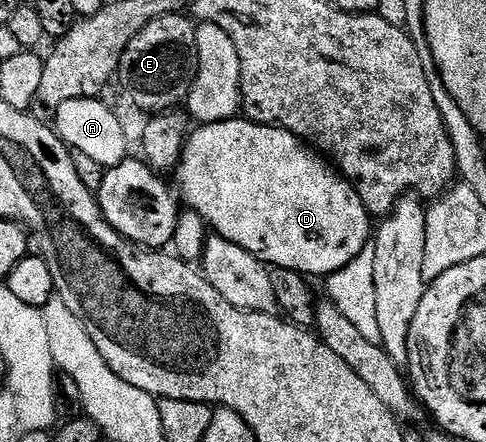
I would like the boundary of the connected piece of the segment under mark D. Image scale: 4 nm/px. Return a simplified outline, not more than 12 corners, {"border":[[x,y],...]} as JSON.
{"border":[[203,123],[186,204],[266,265],[328,277],[370,242],[353,184],[305,140]]}

